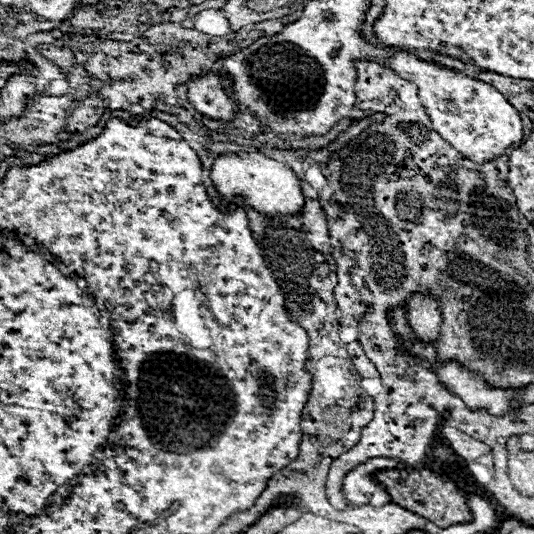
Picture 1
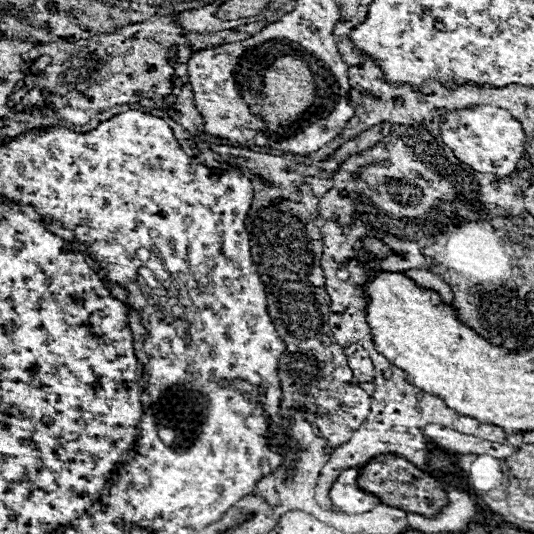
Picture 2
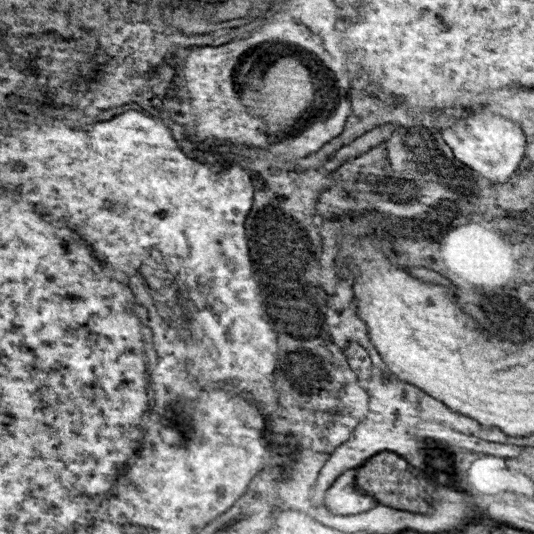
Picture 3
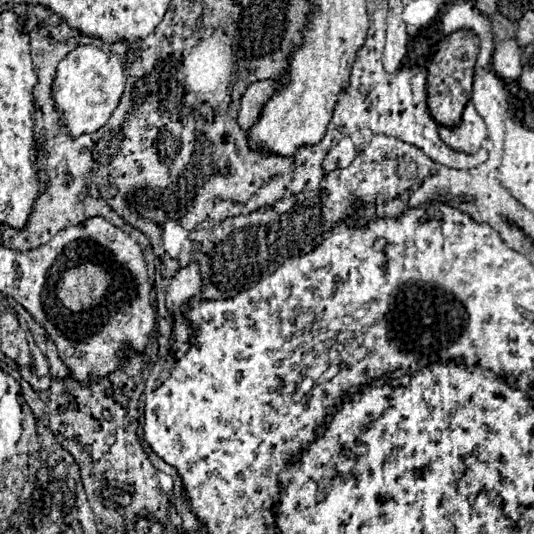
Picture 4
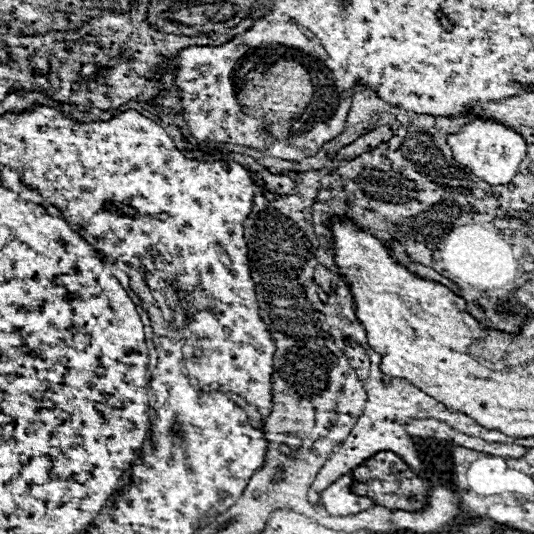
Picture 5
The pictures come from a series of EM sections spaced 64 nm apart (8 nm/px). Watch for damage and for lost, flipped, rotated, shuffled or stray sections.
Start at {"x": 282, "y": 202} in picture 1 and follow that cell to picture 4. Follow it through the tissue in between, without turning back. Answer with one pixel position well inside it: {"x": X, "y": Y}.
{"x": 186, "y": 282}

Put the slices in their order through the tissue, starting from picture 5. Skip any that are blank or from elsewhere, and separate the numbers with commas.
5, 3, 2, 4, 1

